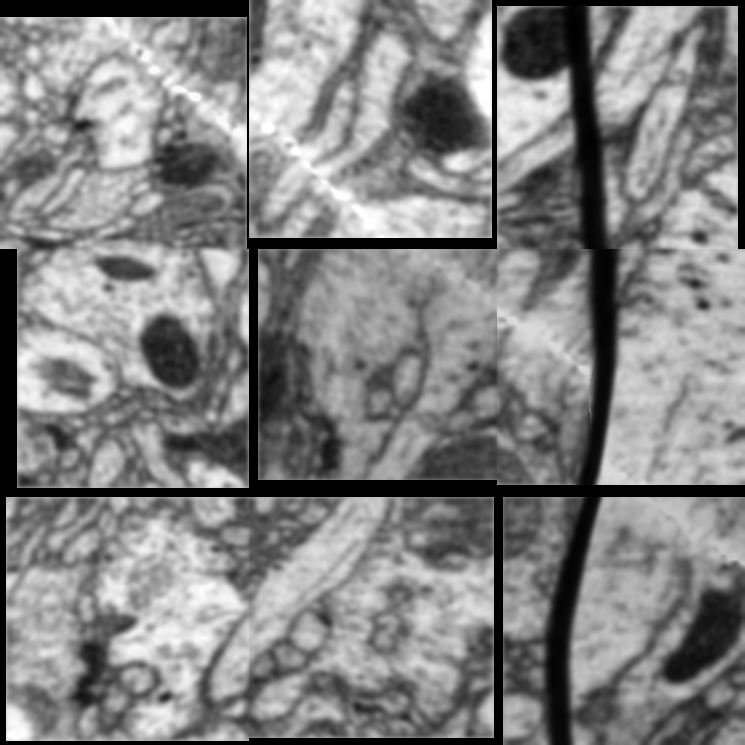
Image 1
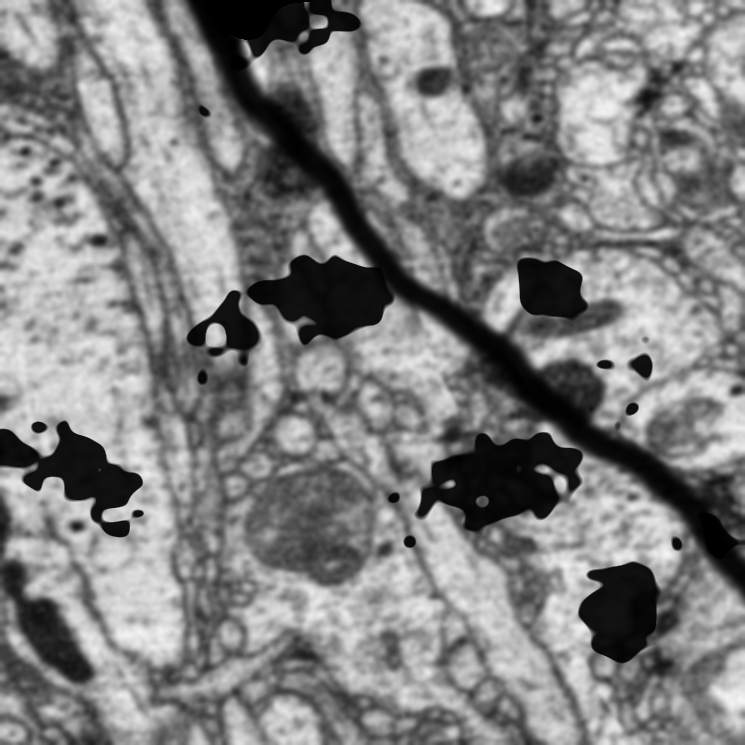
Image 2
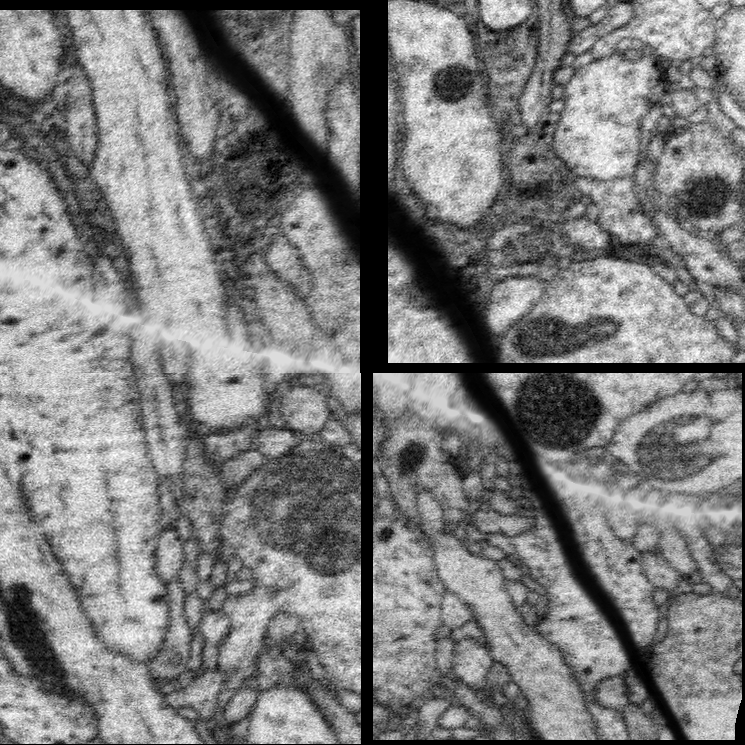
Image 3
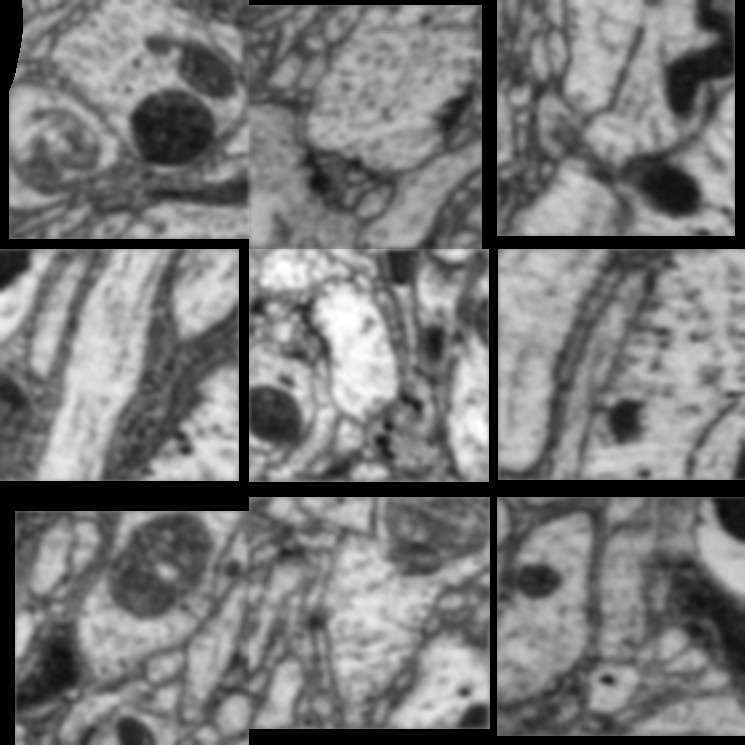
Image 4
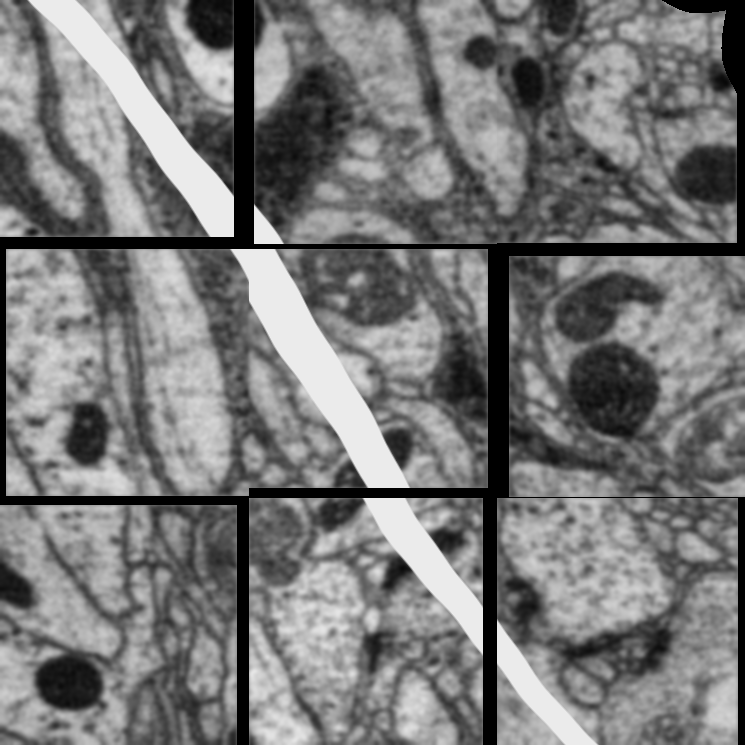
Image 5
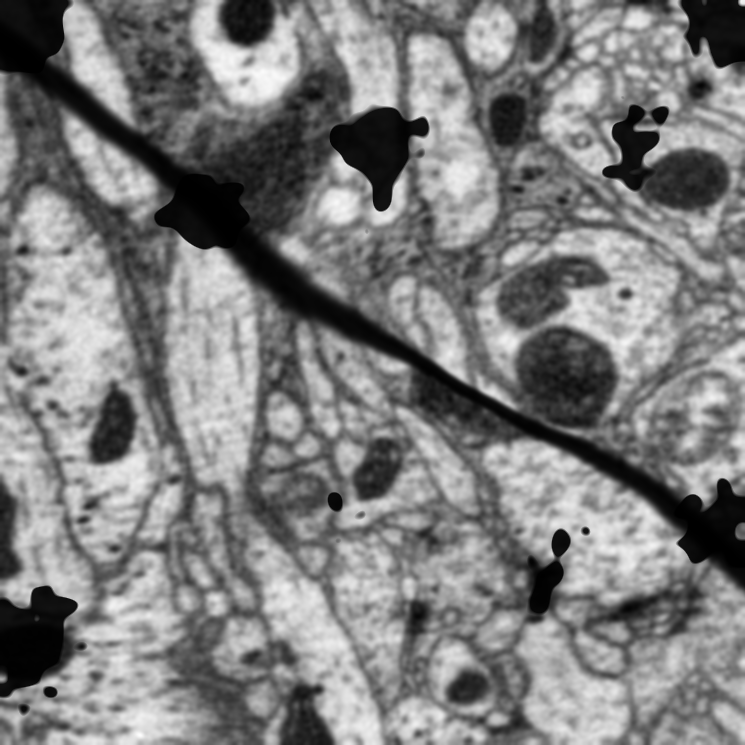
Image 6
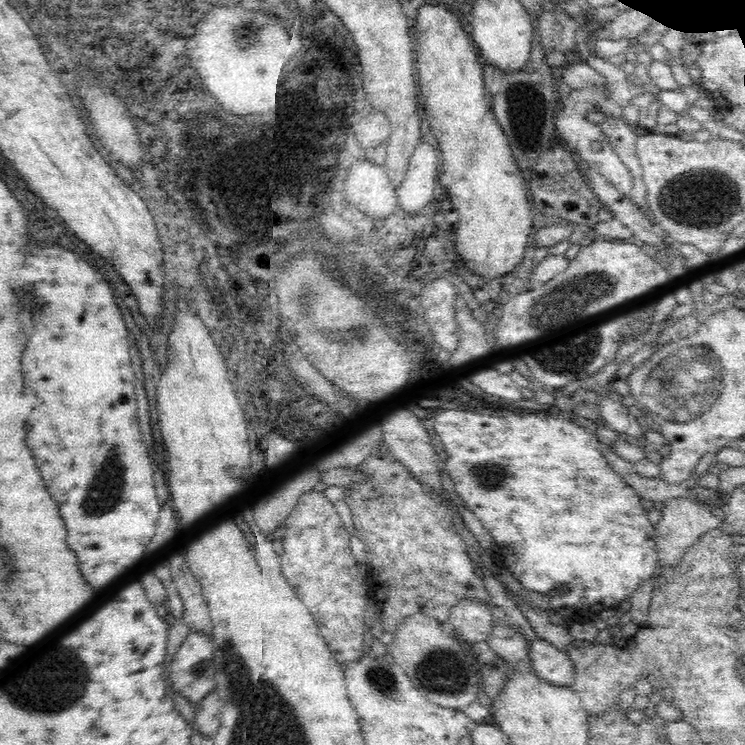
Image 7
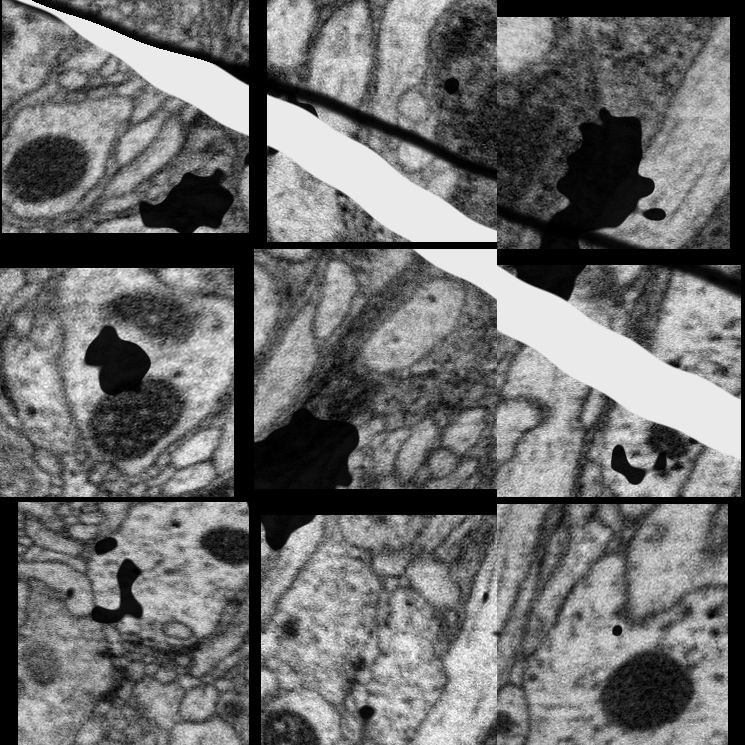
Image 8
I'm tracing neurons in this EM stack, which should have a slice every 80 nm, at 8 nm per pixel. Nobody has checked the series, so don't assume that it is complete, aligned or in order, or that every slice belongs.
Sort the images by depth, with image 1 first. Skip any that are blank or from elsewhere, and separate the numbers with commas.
1, 2, 3, 4, 5, 6, 7, 8

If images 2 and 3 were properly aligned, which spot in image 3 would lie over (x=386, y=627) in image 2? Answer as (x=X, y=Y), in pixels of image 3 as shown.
(x=391, y=618)

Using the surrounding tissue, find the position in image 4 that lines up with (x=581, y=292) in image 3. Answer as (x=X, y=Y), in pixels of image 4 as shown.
(x=173, y=24)

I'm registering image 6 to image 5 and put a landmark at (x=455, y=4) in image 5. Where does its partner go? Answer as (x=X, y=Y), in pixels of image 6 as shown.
(x=436, y=43)

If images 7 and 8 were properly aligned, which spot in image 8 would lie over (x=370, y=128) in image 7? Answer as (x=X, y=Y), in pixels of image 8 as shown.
(x=416, y=116)

